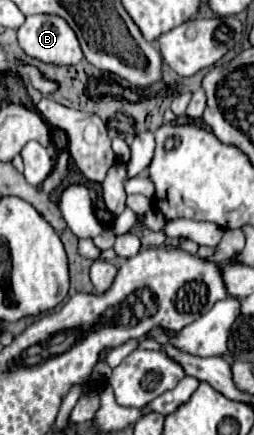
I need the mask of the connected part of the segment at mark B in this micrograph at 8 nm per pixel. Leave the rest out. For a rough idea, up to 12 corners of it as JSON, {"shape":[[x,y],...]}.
{"shape":[[27,16],[23,52],[55,66],[83,60],[75,32],[59,16]]}

